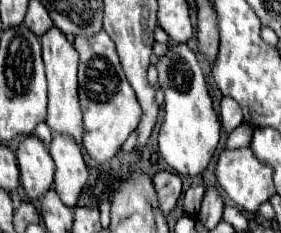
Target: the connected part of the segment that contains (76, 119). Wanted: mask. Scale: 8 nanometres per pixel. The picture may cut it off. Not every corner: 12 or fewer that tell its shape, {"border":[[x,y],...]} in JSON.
{"border":[[56,27],[42,37],[48,117],[80,143],[78,55]]}

